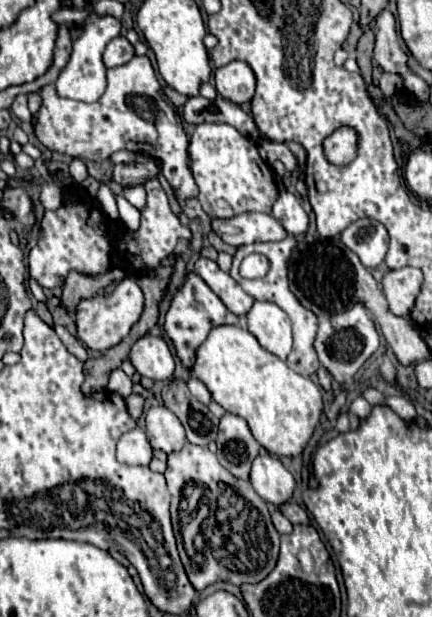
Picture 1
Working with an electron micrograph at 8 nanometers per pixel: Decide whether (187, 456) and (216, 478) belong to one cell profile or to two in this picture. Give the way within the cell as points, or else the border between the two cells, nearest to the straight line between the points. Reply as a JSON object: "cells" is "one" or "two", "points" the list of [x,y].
{"cells":"one","points":[[196,476],[204,473],[214,472]]}

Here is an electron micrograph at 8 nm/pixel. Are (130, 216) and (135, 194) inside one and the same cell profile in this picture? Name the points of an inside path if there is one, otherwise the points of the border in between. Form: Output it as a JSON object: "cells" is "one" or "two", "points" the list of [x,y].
{"cells":"two","points":[[123,195],[123,198],[126,198],[135,208],[141,211]]}

